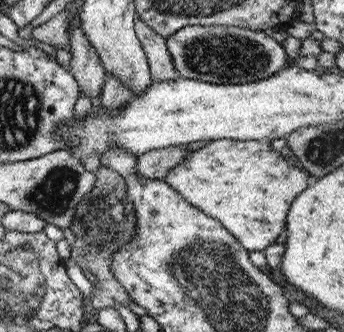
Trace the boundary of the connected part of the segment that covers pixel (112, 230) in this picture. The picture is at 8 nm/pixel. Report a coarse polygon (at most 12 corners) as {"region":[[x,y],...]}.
{"region":[[95,173],[72,219],[70,259],[89,275],[92,308],[133,299],[110,271],[136,236],[125,178]]}

